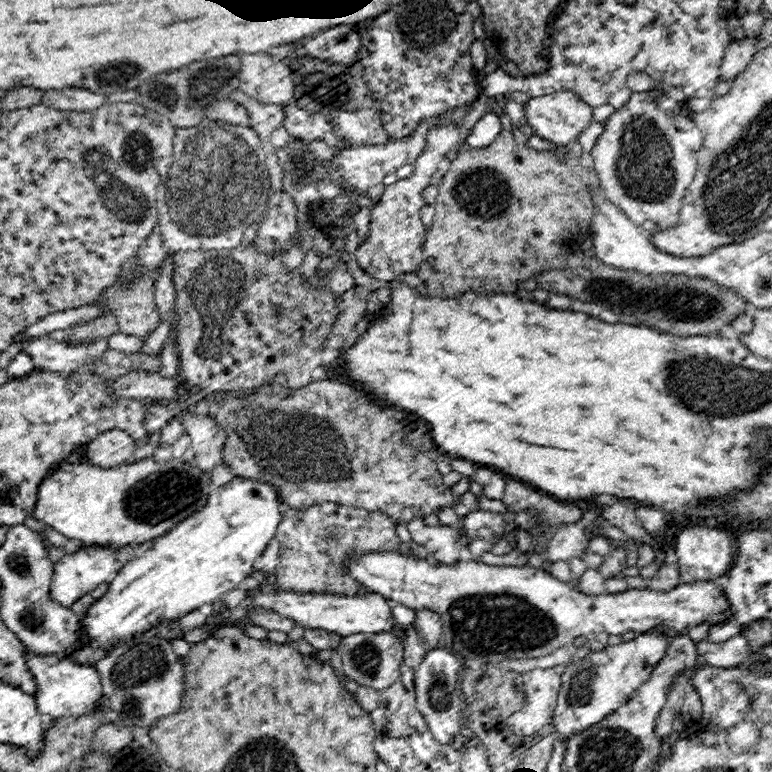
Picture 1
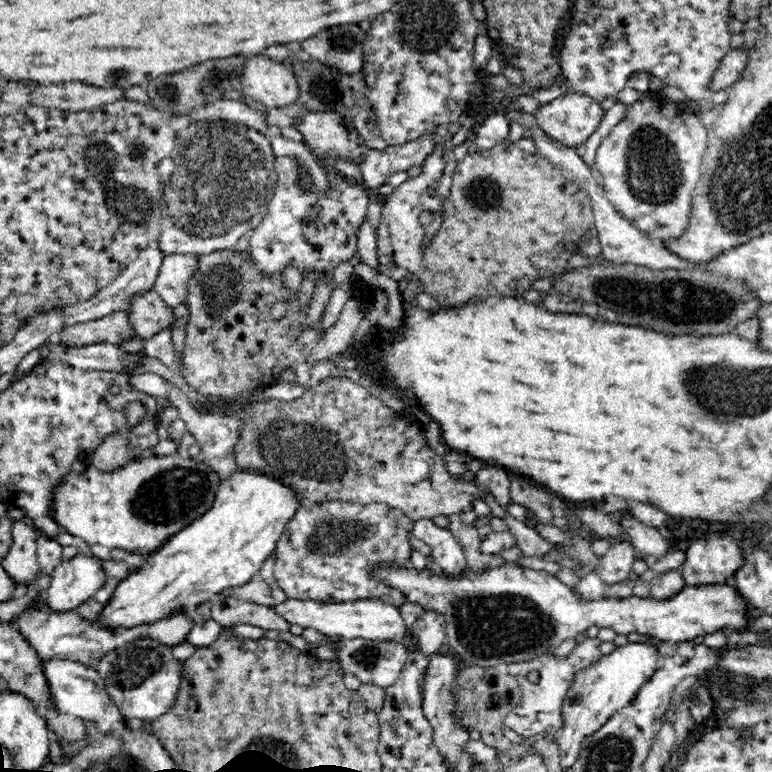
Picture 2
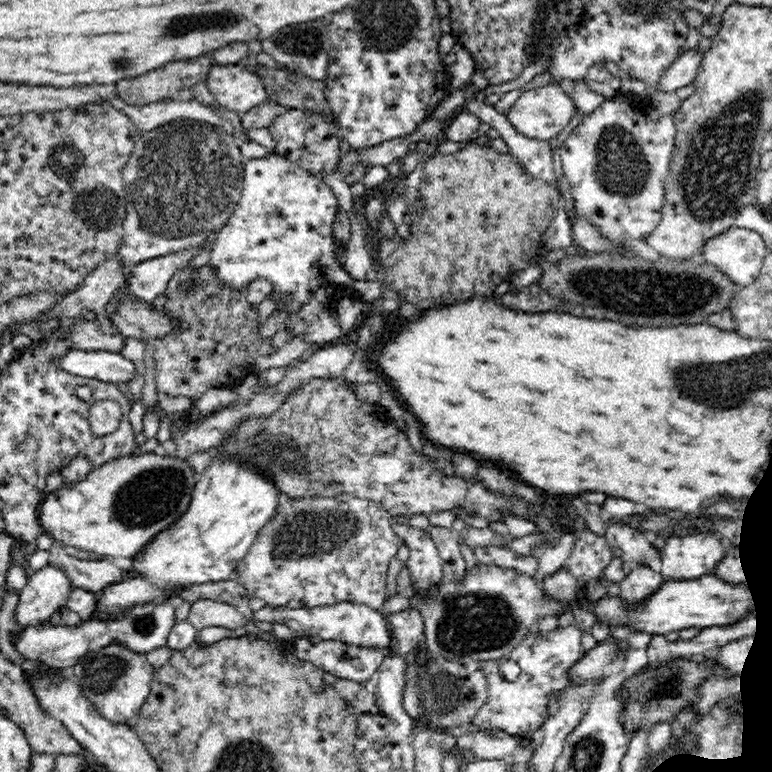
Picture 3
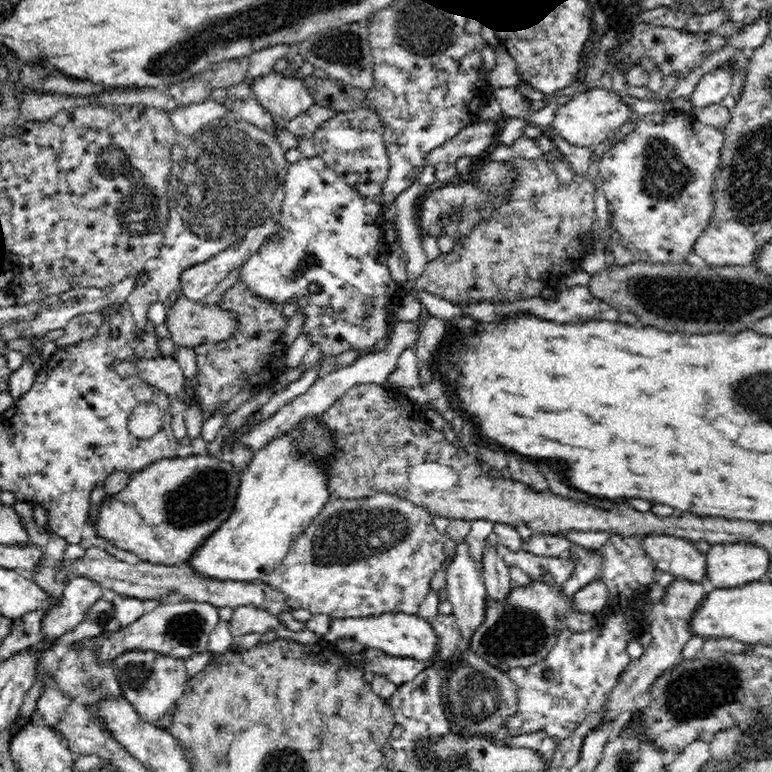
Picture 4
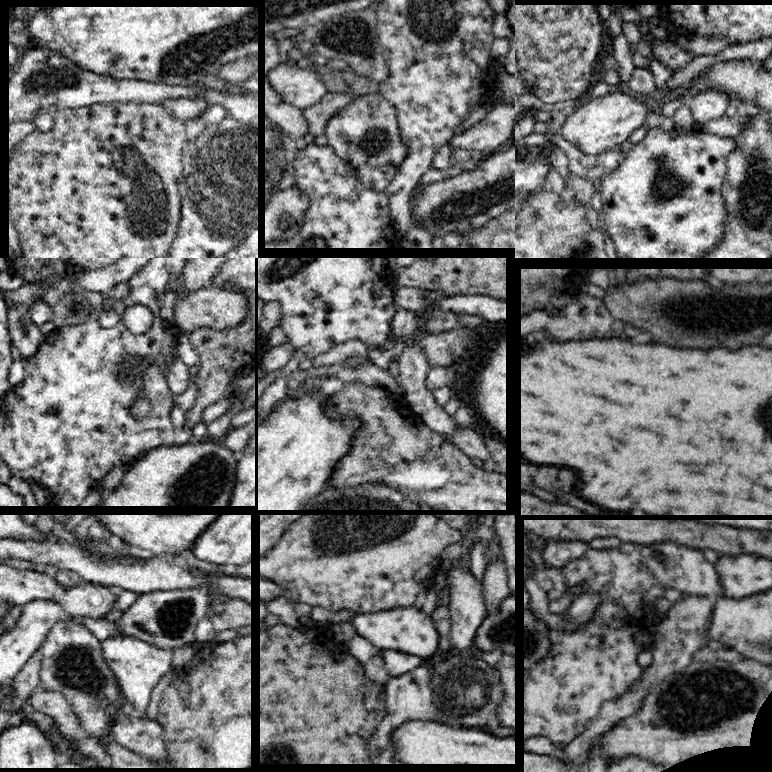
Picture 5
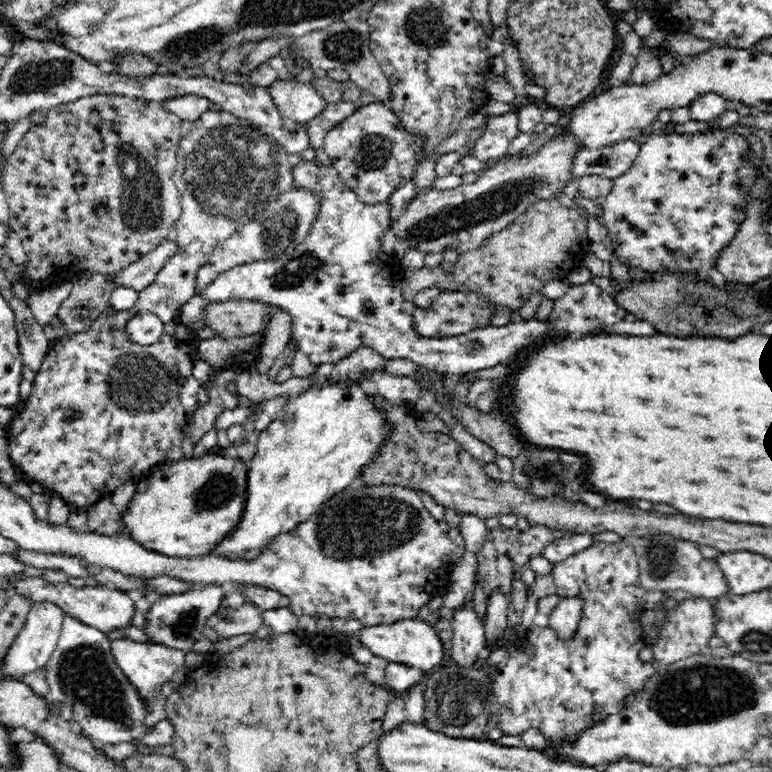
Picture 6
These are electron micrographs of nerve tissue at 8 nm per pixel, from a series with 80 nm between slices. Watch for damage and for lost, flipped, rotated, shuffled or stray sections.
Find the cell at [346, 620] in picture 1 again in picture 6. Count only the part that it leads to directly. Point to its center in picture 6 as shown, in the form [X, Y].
[413, 642]

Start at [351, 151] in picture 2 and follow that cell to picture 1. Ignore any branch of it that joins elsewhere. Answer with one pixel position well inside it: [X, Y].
[303, 124]

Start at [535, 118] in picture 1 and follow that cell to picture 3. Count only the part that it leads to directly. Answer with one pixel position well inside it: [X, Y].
[541, 115]

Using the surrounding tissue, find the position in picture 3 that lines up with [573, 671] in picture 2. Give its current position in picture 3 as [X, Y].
[546, 665]

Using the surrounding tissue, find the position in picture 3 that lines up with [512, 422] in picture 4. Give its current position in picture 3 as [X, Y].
[475, 417]

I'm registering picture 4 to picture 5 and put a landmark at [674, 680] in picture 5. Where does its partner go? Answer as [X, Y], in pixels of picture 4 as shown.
[674, 672]

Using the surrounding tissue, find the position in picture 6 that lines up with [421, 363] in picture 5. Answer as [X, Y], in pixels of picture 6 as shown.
[430, 368]

